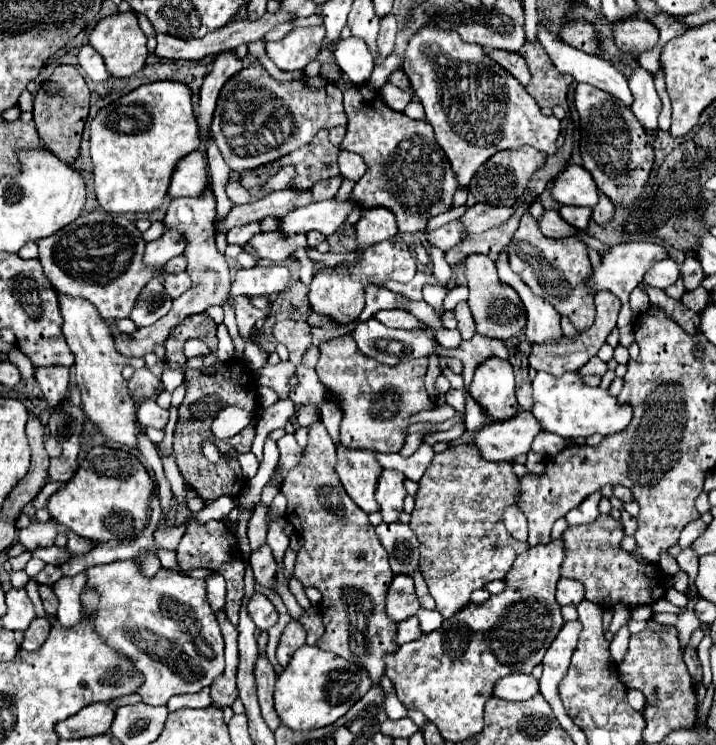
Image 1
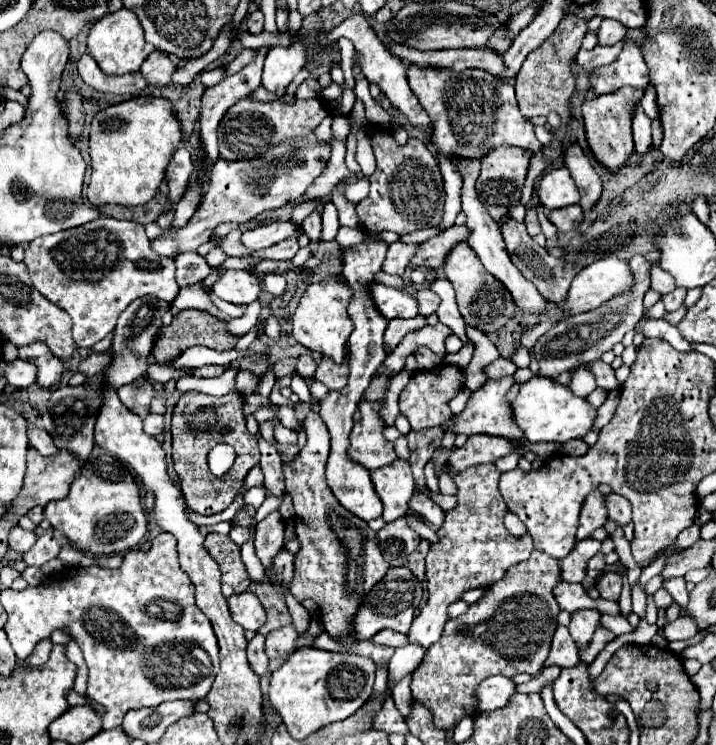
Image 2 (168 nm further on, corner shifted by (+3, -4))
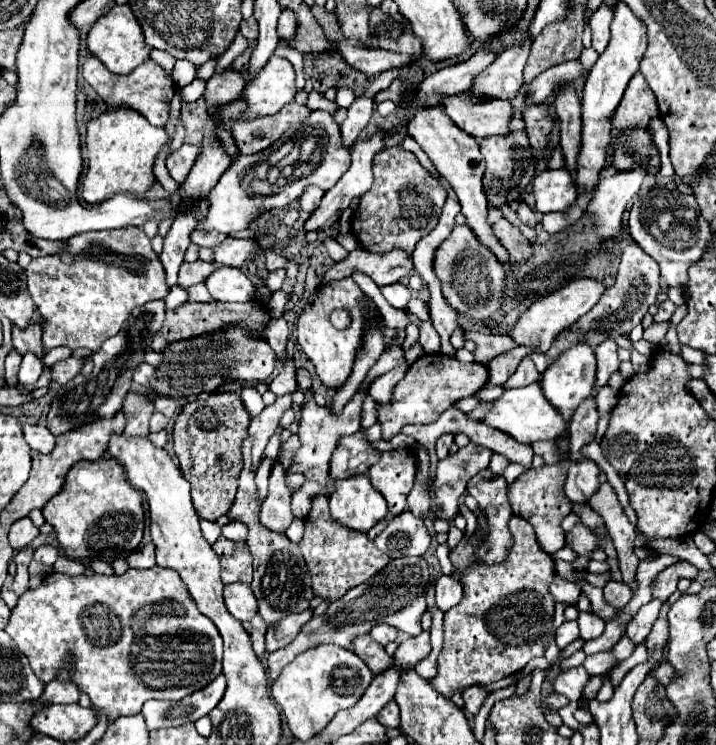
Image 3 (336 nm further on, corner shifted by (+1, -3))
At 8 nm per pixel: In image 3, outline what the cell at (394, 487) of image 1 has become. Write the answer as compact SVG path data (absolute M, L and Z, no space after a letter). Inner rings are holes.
M398 448L382 452L382 460L370 468L372 486L386 498L390 516L406 510L406 496L414 486L416 452L414 448Z

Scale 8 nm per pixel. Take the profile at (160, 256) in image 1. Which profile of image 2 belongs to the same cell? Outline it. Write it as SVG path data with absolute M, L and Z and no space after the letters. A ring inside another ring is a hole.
M314 133L272 147L262 157L246 161L218 159L210 175L208 193L204 195L204 201L200 203L192 221L184 229L168 229L164 237L152 241L152 249L164 257L174 257L176 253L184 251L196 251L202 243L210 241L212 231L220 223L242 225L256 219L264 211L296 203L306 193L308 185L312 185L312 181L316 181L316 177L324 173L324 165L328 163L328 159L330 159L330 145L324 141L316 141Z

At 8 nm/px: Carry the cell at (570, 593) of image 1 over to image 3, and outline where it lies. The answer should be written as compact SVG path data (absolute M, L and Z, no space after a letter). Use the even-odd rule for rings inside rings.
M560 576L554 578L554 582L550 584L550 594L554 596L556 602L564 602L564 604L574 604L580 596L580 586L574 582L568 582Z

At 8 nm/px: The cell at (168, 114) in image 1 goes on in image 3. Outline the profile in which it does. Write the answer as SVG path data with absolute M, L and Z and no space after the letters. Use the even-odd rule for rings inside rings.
M114 108L108 110L104 114L100 114L98 118L88 122L88 136L86 136L86 146L88 146L88 170L86 176L82 180L82 198L88 204L98 204L108 200L114 194L146 194L152 184L156 182L156 176L152 172L154 168L154 160L160 154L160 150L168 144L168 132L166 128L158 128L158 126L150 126L148 120L132 110L132 108Z

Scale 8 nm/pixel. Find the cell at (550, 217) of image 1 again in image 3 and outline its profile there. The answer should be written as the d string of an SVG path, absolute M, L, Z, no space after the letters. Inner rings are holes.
M520 202L520 204L516 206L516 214L518 214L518 218L520 218L524 224L528 224L530 228L534 228L534 226L538 224L536 214L528 208L528 204L526 204L526 202Z

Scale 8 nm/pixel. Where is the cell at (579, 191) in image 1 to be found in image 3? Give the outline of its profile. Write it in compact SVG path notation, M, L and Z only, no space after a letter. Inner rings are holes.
M566 168L544 170L538 174L532 184L532 192L536 198L536 210L540 214L564 210L572 206L578 196L574 180Z

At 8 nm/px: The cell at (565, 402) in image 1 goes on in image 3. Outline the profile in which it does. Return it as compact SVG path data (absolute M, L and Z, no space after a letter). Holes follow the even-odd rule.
M538 382L522 386L522 388L506 390L496 400L490 414L486 416L486 424L510 434L512 438L516 438L518 442L524 442L524 444L534 444L540 440L556 440L560 434L564 434L568 430L564 416L546 400L542 386Z

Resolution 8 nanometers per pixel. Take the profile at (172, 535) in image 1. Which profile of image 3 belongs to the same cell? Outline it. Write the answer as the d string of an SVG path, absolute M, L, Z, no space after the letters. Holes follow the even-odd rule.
M162 566L148 570L132 568L120 576L48 574L40 588L26 590L18 598L6 632L30 660L34 674L44 682L54 680L56 670L70 662L74 666L74 672L70 672L72 682L82 686L110 720L138 714L142 704L150 698L182 700L222 674L222 638L218 628L196 608L178 572Z

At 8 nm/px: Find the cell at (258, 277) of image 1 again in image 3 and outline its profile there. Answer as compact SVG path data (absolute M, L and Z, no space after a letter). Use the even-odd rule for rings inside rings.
M218 268L206 280L208 292L218 302L254 300L254 284L240 268Z

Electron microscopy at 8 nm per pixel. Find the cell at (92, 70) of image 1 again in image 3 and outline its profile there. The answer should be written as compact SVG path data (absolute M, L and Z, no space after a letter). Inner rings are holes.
M90 56L82 66L82 74L84 74L84 80L100 94L100 98L108 106L112 106L112 108L130 106L130 108L138 110L140 114L144 114L152 126L164 126L166 124L166 120L168 120L168 102L174 94L174 82L150 58L144 64L140 64L132 74L120 76L120 74L108 72L108 68L104 68L104 64L96 56Z

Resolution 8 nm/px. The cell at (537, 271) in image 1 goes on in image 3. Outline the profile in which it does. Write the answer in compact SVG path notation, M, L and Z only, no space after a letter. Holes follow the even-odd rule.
M498 220L494 224L494 234L500 238L502 246L508 250L514 262L528 262L534 256L530 240L520 232L520 228L512 226L508 220Z

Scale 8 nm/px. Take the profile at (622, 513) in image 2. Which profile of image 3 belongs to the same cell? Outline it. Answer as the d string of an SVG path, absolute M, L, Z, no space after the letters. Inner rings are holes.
M604 482L600 490L590 498L590 506L598 516L602 516L608 534L616 546L622 580L634 588L634 572L640 562L638 556L634 554L634 538L636 538L634 524L626 516L614 488L608 482Z

